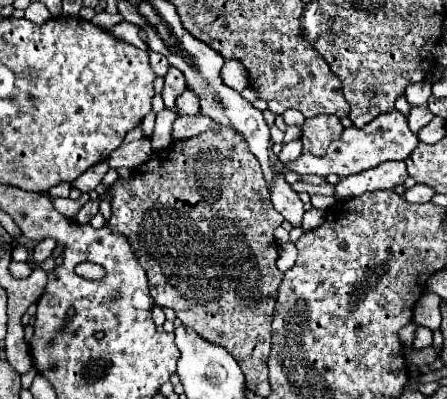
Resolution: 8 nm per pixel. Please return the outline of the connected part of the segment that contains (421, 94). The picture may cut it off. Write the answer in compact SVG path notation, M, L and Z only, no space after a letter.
M416 82L416 84L408 84L406 86L406 98L412 106L426 106L428 98L430 98L430 82Z

